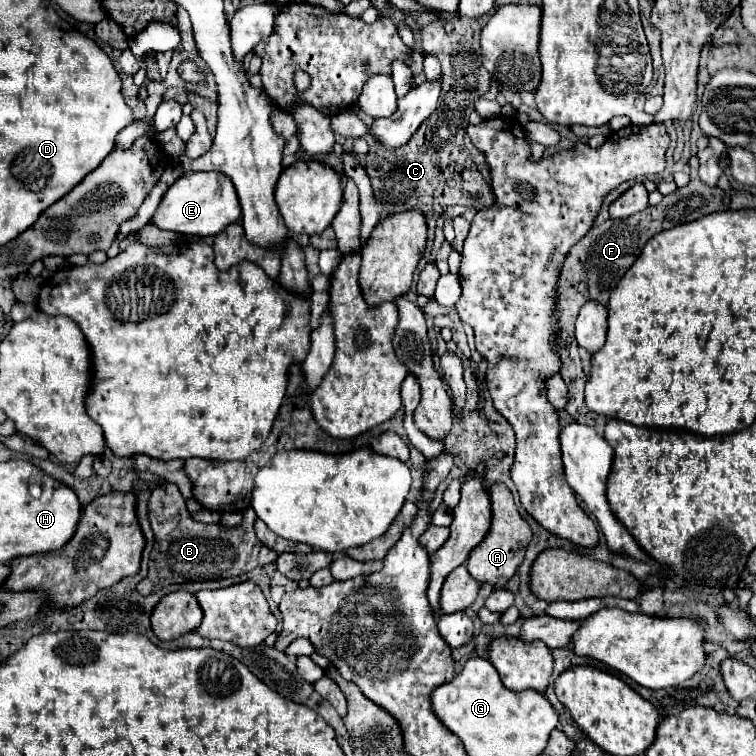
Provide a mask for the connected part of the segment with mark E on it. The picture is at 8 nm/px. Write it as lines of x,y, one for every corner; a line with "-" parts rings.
190,172
180,176
168,188
150,222
162,230
170,230
178,234
214,236
220,230
224,230
228,224
238,222
240,216
242,216
240,202
230,178
226,178
220,172

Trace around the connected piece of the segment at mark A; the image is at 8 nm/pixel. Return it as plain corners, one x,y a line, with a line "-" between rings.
496,482
488,488
490,494
490,504
492,504
492,524
486,534
486,538
470,552
468,558
468,572
478,578
480,582
490,582
490,584
506,584
514,572
518,570
526,546
532,540
532,530
526,524
526,520
518,514
512,492
502,486
502,482

